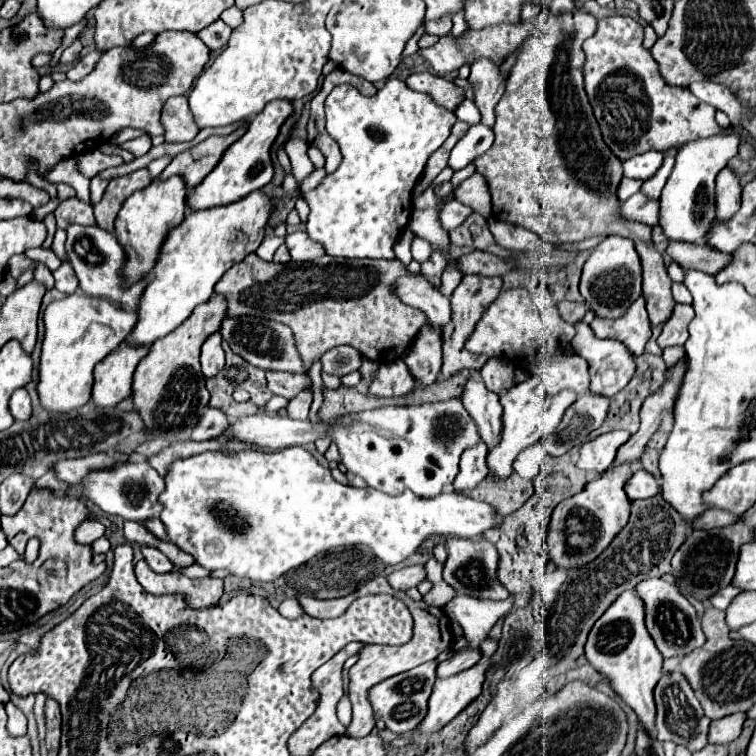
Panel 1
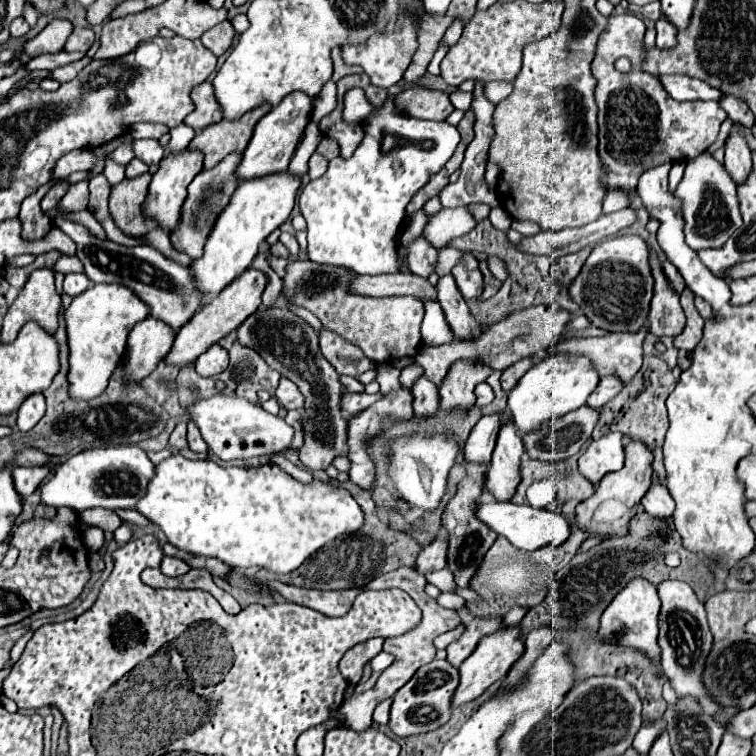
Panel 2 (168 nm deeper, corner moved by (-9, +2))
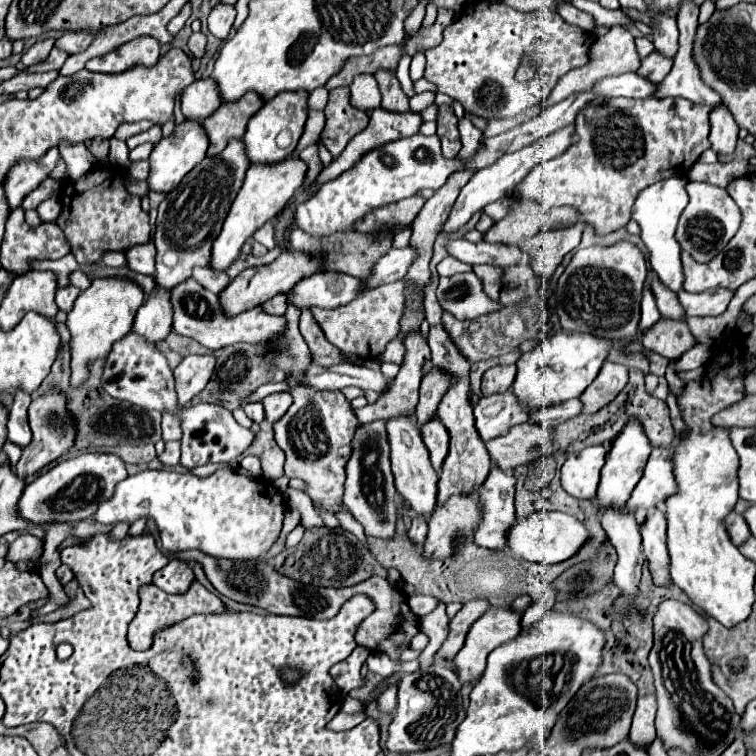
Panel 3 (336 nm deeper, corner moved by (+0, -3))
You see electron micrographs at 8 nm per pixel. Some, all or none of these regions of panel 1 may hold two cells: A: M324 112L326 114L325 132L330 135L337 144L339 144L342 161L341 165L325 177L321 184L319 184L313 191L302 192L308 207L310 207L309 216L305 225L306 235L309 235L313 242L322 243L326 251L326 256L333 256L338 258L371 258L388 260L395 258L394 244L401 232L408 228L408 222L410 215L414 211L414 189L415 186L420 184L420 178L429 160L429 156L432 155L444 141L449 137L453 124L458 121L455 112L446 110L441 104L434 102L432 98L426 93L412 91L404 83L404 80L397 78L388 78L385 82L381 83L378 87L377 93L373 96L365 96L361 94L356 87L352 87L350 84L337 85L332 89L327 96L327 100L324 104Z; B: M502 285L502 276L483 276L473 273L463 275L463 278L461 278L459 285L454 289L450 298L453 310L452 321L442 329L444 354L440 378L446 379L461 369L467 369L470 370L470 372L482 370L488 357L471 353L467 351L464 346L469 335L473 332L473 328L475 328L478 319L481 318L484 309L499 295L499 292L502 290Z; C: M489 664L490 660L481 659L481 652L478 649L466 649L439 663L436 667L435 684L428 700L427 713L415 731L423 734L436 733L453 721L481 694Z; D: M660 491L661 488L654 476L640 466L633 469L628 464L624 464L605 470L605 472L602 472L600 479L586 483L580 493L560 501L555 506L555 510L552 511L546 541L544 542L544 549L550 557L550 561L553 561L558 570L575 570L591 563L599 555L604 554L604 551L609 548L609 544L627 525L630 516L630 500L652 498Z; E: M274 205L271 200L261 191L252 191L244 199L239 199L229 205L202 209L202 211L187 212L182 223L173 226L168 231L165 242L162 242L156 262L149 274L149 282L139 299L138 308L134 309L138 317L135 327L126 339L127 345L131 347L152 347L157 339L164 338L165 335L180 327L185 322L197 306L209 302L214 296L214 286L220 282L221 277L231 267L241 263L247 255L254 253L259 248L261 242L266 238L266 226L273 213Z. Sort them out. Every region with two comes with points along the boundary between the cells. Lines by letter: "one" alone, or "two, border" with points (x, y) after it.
A: one
B: one
C: two, border (480, 660), (456, 674), (444, 678), (436, 678)
D: two, border (634, 469), (632, 475), (623, 486), (625, 494), (630, 499)
E: one

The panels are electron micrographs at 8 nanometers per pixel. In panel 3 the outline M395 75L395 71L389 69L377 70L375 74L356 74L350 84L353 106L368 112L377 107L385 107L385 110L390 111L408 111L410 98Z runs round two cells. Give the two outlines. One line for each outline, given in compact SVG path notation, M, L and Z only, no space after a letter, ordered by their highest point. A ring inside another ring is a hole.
M380 69L374 75L382 94L380 107L390 111L408 111L410 98L401 88L401 82L395 76L395 71Z
M356 74L350 84L351 103L356 108L372 111L380 107L382 94L374 74Z

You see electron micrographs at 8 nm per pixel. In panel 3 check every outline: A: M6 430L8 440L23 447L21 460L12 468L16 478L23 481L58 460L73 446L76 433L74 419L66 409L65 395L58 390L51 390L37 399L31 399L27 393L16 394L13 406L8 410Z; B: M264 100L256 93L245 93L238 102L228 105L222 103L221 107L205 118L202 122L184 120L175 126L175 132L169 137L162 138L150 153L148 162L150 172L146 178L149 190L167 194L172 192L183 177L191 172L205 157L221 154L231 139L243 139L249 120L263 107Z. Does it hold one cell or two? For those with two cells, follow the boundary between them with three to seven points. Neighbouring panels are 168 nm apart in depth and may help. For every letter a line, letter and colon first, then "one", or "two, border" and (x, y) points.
A: two, border (32, 399), (27, 408), (27, 420), (31, 437), (29, 442), (23, 447)
B: two, border (201, 122), (200, 125), (208, 140), (206, 156)

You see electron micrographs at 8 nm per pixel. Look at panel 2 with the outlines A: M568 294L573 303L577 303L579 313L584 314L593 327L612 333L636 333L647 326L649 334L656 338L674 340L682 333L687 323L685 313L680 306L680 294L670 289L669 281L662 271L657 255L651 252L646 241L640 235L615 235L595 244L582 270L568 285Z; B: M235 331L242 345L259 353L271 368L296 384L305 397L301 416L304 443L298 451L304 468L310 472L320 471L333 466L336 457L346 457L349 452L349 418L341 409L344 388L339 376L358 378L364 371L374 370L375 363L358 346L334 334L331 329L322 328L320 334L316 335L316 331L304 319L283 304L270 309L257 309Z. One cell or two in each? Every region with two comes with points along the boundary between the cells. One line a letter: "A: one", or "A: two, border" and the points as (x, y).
A: two, border (651, 252), (648, 262), (654, 283), (646, 317), (647, 325)
B: two, border (319, 335), (319, 350), (339, 375)

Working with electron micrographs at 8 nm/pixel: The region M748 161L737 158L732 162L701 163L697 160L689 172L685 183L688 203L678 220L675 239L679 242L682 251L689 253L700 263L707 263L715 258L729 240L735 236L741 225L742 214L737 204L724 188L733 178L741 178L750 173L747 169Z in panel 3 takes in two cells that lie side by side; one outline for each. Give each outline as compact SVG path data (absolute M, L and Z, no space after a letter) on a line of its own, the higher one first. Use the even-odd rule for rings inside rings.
M737 158L732 162L714 162L714 163L701 163L697 160L689 172L687 172L687 180L709 182L715 184L720 188L727 188L727 184L733 178L741 178L750 173L747 169L748 161L745 159Z
M688 180L685 183L688 203L678 220L675 239L679 242L682 251L689 253L700 263L707 263L715 258L729 240L735 236L741 225L742 214L730 194L709 182L695 182Z

